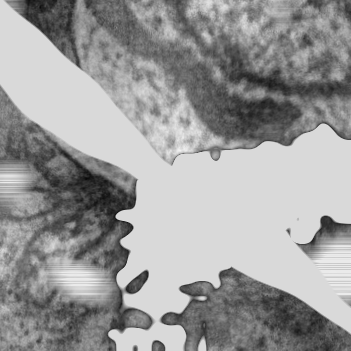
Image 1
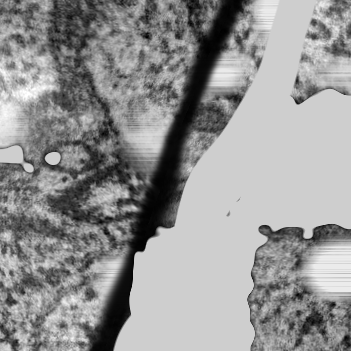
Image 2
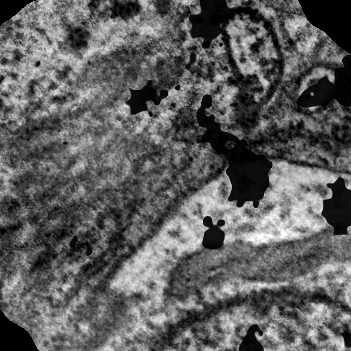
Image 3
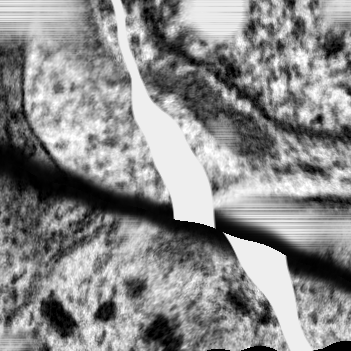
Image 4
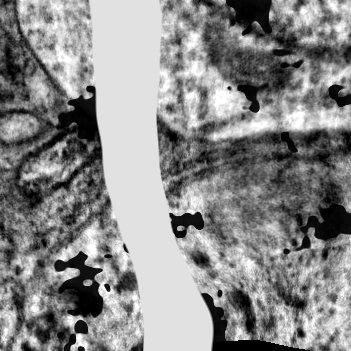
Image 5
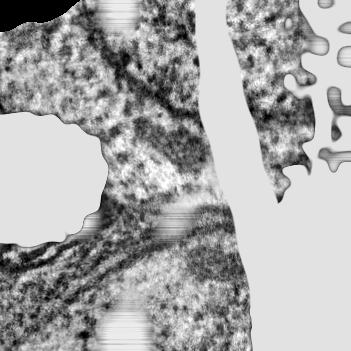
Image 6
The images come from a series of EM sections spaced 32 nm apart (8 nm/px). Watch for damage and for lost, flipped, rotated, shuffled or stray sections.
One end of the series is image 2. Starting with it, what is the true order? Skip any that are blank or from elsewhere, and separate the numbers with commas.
2, 6, 5, 4, 1, 3

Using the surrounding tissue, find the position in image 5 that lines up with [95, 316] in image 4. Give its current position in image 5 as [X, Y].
[119, 288]

